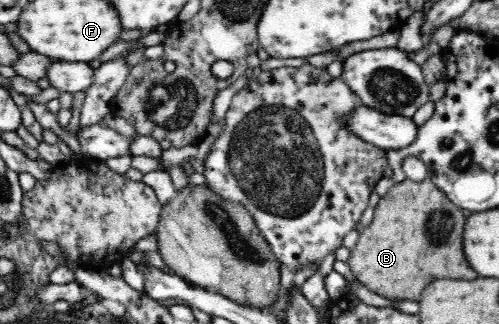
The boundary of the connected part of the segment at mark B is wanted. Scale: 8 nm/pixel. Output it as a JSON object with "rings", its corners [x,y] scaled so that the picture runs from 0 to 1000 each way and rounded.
{"rings":[[[812,549],[788,568],[760,614],[747,676],[719,719],[695,815],[711,861],[741,898],[782,929],[842,929],[850,886],[870,861],[958,861],[926,775],[922,725],[930,713],[930,682],[926,645],[914,639],[862,549],[844,562]]]}

